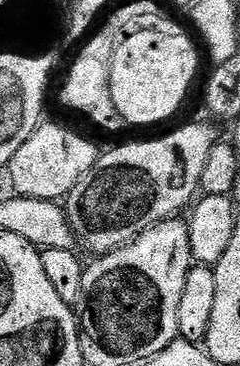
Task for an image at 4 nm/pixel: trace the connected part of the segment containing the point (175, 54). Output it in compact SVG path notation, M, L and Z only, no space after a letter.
M158 22L155 26L144 27L143 30L133 30L115 46L110 61L112 100L116 100L120 116L124 116L124 120L131 127L154 126L157 122L168 121L181 108L182 101L189 96L190 85L198 74L198 50L194 47L195 39L190 39L185 28L174 22Z

